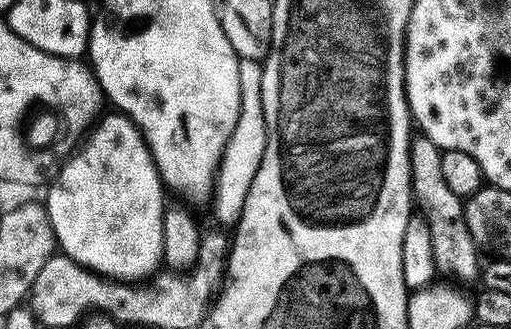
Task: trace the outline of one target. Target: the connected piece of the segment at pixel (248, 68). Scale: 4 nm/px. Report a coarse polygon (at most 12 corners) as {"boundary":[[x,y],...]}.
{"boundary":[[239,61],[240,110],[212,203],[233,227],[266,147],[262,64]]}

